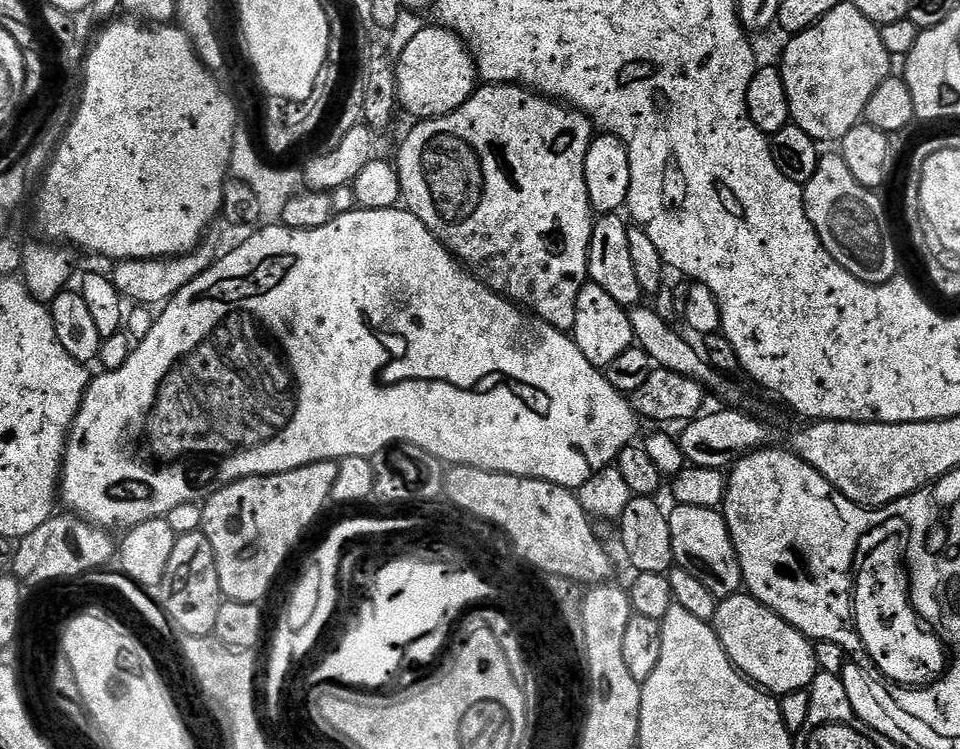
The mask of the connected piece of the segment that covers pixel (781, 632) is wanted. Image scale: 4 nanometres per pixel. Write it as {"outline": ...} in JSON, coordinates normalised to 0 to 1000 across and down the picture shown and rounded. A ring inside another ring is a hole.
{"outline":[[[768,793],[761,797],[760,806],[764,806],[763,818],[758,822],[758,834],[752,838],[754,865],[784,913],[813,932],[820,924],[845,920],[850,913],[854,881],[847,856],[782,793]]]}

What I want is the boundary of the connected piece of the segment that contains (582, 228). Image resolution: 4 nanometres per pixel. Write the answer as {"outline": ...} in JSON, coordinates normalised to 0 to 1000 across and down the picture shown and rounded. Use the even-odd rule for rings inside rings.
{"outline":[[[522,112],[504,116],[501,116],[496,127],[486,134],[476,150],[457,158],[446,158],[434,164],[429,171],[425,184],[416,194],[417,219],[415,218],[415,228],[420,271],[423,274],[424,282],[433,287],[466,328],[467,335],[480,352],[491,359],[507,385],[524,395],[525,399],[532,401],[534,406],[549,414],[553,421],[561,422],[570,433],[576,433],[577,437],[583,438],[586,443],[595,445],[600,435],[604,390],[615,374],[613,370],[613,340],[616,336],[618,340],[619,336],[619,326],[617,331],[619,279],[613,258],[613,239],[610,238],[613,203],[619,191],[619,180],[617,182],[618,156],[611,150],[589,142],[570,127],[559,126],[546,115]]]}

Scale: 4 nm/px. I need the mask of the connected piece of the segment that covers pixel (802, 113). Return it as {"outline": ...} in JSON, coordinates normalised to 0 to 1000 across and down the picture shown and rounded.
{"outline":[[[876,8],[863,17],[853,32],[826,47],[824,52],[817,69],[815,100],[828,170],[840,174],[840,179],[844,179],[851,190],[878,188],[879,182],[901,159],[908,128],[926,105],[928,96],[925,95],[931,85],[930,76],[926,75],[917,49],[917,37],[907,32],[891,8]]]}

